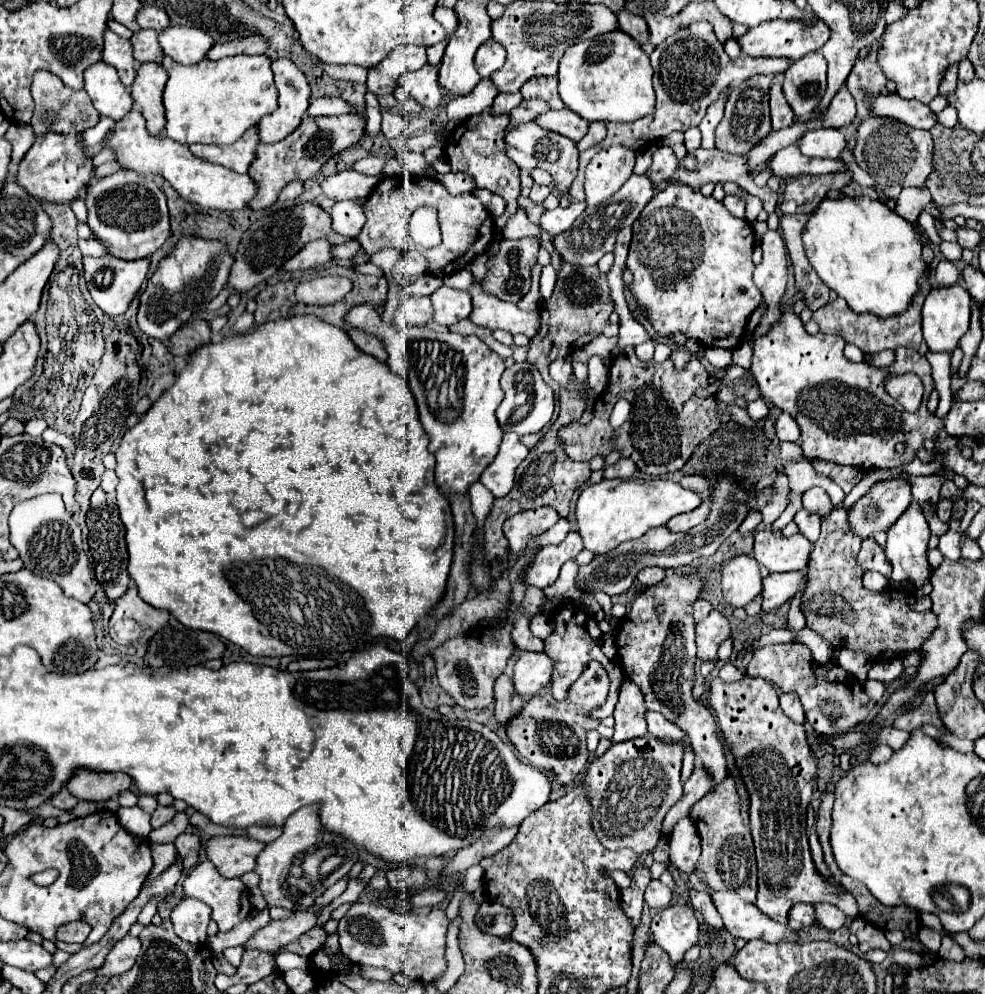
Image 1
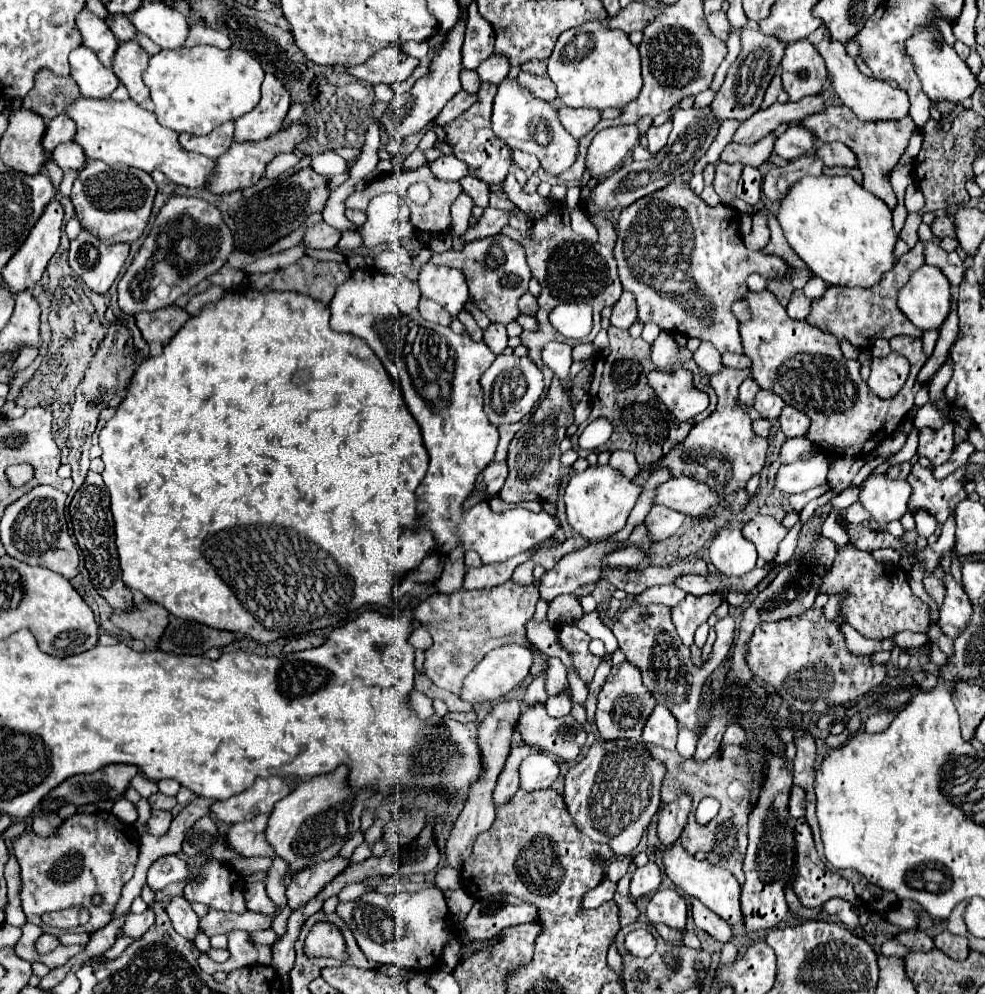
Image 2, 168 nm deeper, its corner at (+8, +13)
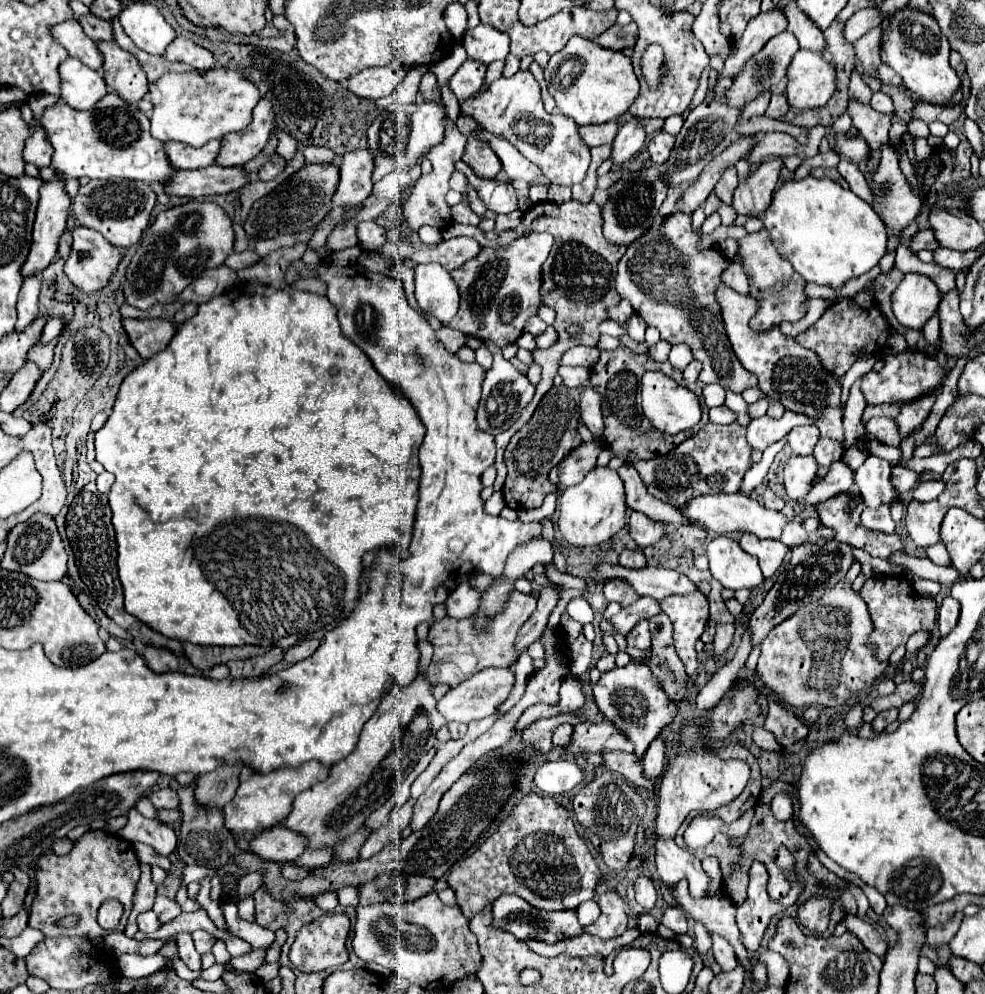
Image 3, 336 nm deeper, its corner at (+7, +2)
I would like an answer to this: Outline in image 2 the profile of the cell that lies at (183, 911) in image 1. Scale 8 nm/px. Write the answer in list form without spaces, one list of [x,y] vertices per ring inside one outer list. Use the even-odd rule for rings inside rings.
[[[175,897],[175,899],[171,899],[171,901],[167,903],[165,911],[167,911],[167,915],[169,915],[175,931],[177,931],[181,937],[193,941],[195,935],[197,935],[197,931],[199,931],[199,917],[197,917],[197,913],[191,909],[189,901],[187,901],[185,897]]]

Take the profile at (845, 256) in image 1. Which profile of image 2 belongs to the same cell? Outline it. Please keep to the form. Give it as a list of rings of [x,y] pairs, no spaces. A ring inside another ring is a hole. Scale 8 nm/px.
[[[851,177],[799,179],[779,201],[777,221],[791,249],[829,285],[871,287],[893,267],[897,235],[891,225],[891,211]]]

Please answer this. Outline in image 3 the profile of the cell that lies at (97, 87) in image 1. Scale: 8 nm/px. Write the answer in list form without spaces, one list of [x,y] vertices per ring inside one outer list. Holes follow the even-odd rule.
[[[68,58],[60,66],[62,94],[60,98],[76,110],[92,110],[104,94],[108,94],[108,84],[102,74],[84,66],[76,58]]]

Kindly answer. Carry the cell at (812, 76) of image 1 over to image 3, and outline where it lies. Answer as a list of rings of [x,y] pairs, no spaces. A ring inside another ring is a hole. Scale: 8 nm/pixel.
[[[810,50],[796,52],[788,66],[786,78],[788,104],[798,110],[824,106],[836,90],[834,66]]]

